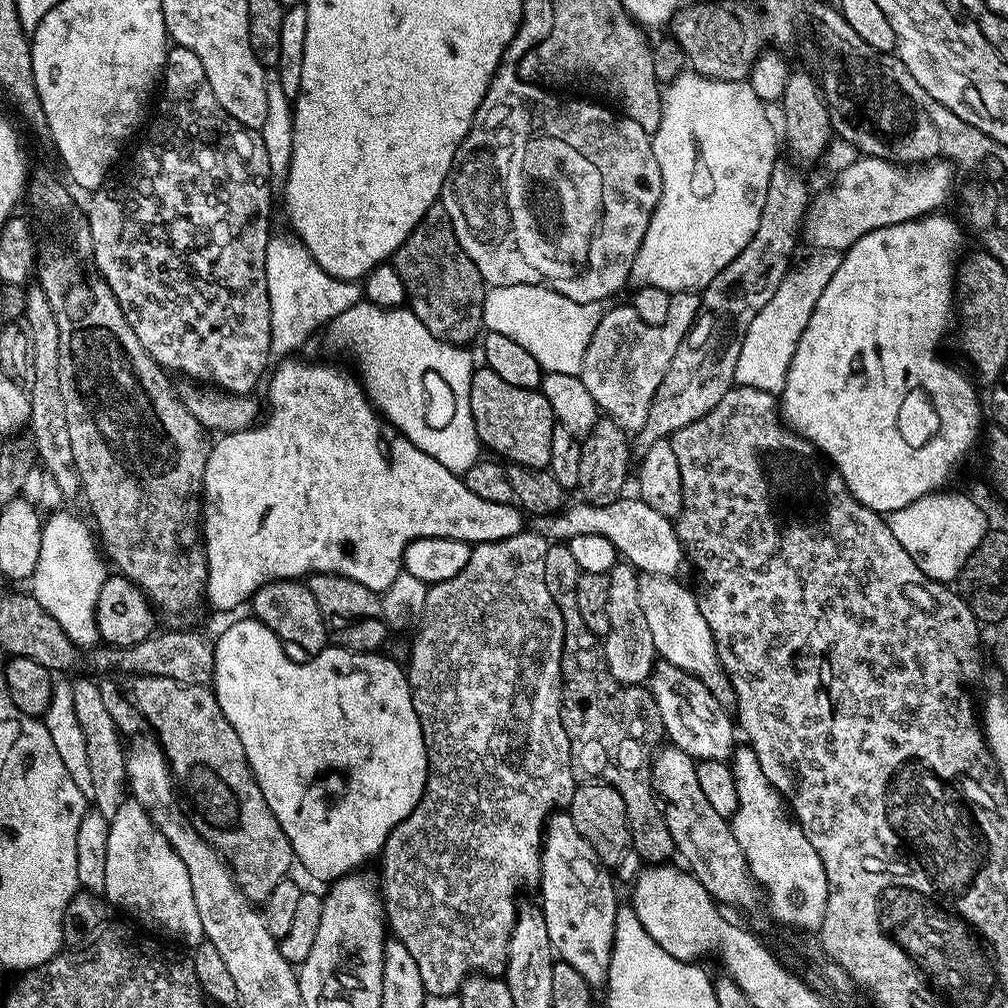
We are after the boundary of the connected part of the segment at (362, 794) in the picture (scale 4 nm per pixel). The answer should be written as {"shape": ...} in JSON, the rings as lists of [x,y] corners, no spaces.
{"shape":[[[254,618],[248,620],[236,620],[220,637],[215,637],[214,640],[214,674],[212,675],[212,683],[210,685],[213,692],[216,694],[218,706],[222,706],[222,714],[226,718],[226,722],[230,722],[230,726],[234,726],[234,730],[238,730],[238,738],[242,738],[242,750],[246,750],[246,758],[250,770],[254,774],[254,778],[258,782],[258,786],[262,790],[262,798],[266,798],[266,806],[270,806],[270,810],[274,814],[274,818],[278,818],[278,826],[282,826],[282,834],[286,834],[286,838],[292,847],[292,854],[297,865],[300,864],[313,876],[316,880],[324,880],[323,882],[331,882],[342,878],[343,876],[353,875],[364,864],[364,860],[375,861],[377,857],[384,851],[384,843],[390,834],[390,830],[394,830],[394,826],[398,826],[398,822],[402,822],[402,818],[406,818],[410,814],[410,810],[414,810],[414,806],[418,806],[418,802],[424,793],[424,787],[428,781],[428,748],[424,744],[422,738],[422,726],[420,725],[420,715],[414,710],[414,702],[412,701],[412,687],[408,685],[408,673],[403,667],[400,668],[391,660],[390,657],[384,656],[380,652],[351,652],[349,648],[341,648],[339,646],[329,646],[323,648],[320,652],[309,655],[304,658],[304,661],[299,664],[296,660],[291,660],[288,657],[289,649],[284,641],[277,638],[274,633],[268,629],[265,624],[258,622]]]}

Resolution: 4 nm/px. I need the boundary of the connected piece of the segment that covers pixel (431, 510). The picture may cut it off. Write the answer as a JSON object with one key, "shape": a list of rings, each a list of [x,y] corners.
{"shape":[[[284,358],[280,364],[271,369],[268,384],[268,404],[266,400],[266,415],[251,428],[241,432],[229,432],[221,435],[220,440],[211,445],[206,462],[204,475],[204,490],[202,493],[202,539],[204,541],[204,560],[208,563],[208,581],[204,587],[207,603],[212,603],[220,612],[228,612],[239,604],[247,605],[259,588],[273,584],[276,580],[300,580],[317,572],[333,572],[335,576],[345,576],[354,582],[362,582],[369,590],[383,594],[398,578],[404,567],[404,551],[410,542],[418,538],[454,538],[464,540],[470,545],[485,544],[491,540],[505,540],[517,536],[525,527],[525,513],[515,503],[499,504],[486,502],[486,498],[478,498],[465,486],[463,479],[457,473],[446,470],[442,462],[430,458],[414,442],[410,442],[389,424],[375,408],[367,394],[364,385],[351,371],[335,368],[332,364],[307,364],[300,358]]]}

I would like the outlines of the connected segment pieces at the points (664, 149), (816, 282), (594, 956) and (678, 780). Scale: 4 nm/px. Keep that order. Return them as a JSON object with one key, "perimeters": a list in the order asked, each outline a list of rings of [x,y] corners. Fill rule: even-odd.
{"perimeters":[[[[685,70],[663,89],[662,99],[664,102],[662,122],[658,126],[658,130],[651,133],[654,158],[658,158],[658,170],[662,170],[662,198],[658,198],[658,206],[654,210],[654,214],[650,218],[650,226],[646,226],[646,234],[642,238],[642,246],[638,246],[636,257],[639,260],[644,260],[644,264],[634,264],[634,266],[644,266],[642,285],[660,287],[668,293],[691,292],[699,289],[701,285],[709,284],[723,270],[726,258],[742,254],[742,250],[750,242],[750,238],[754,238],[754,230],[758,230],[758,218],[762,218],[762,202],[766,202],[766,186],[770,182],[770,170],[776,165],[778,159],[778,153],[776,153],[778,132],[777,129],[776,132],[772,129],[772,124],[768,121],[769,109],[764,101],[758,98],[758,94],[754,94],[751,83],[742,80],[734,82],[711,80],[705,76],[699,76],[697,72]]],[[[820,250],[789,269],[779,283],[770,301],[754,316],[743,338],[741,353],[738,354],[734,376],[735,385],[741,388],[766,390],[778,396],[785,388],[786,374],[797,349],[799,338],[810,320],[814,306],[822,296],[822,291],[834,276],[834,272],[844,261],[838,251]]],[[[557,810],[548,817],[544,843],[540,849],[539,891],[544,891],[542,911],[546,934],[550,934],[553,953],[563,963],[574,966],[593,986],[608,983],[614,926],[616,925],[616,888],[607,867],[600,863],[594,846],[578,834],[567,811]]],[[[664,746],[655,753],[651,767],[652,788],[664,807],[670,838],[674,838],[679,859],[685,860],[687,870],[696,876],[718,905],[729,904],[732,908],[752,912],[765,903],[764,890],[748,870],[731,823],[722,814],[717,814],[703,796],[702,786],[698,786],[696,765],[697,761],[680,748]]]]}

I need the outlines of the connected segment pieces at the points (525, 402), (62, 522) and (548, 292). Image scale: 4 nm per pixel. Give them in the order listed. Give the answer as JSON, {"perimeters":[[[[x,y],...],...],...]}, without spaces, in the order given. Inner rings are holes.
{"perimeters":[[[[480,366],[473,371],[470,382],[470,414],[474,418],[476,433],[481,445],[488,448],[501,461],[509,465],[521,464],[523,468],[547,468],[550,462],[550,438],[556,425],[556,415],[552,413],[550,402],[546,402],[544,393],[534,388],[519,388],[510,386],[510,382],[498,378],[494,370]]],[[[65,510],[47,515],[41,525],[42,546],[38,565],[30,581],[30,594],[60,626],[77,647],[89,649],[99,643],[96,622],[98,594],[108,577],[93,531],[85,522]]],[[[543,284],[492,286],[484,293],[484,328],[514,338],[538,358],[545,373],[579,376],[594,330],[605,319],[603,303],[579,304]]]]}

